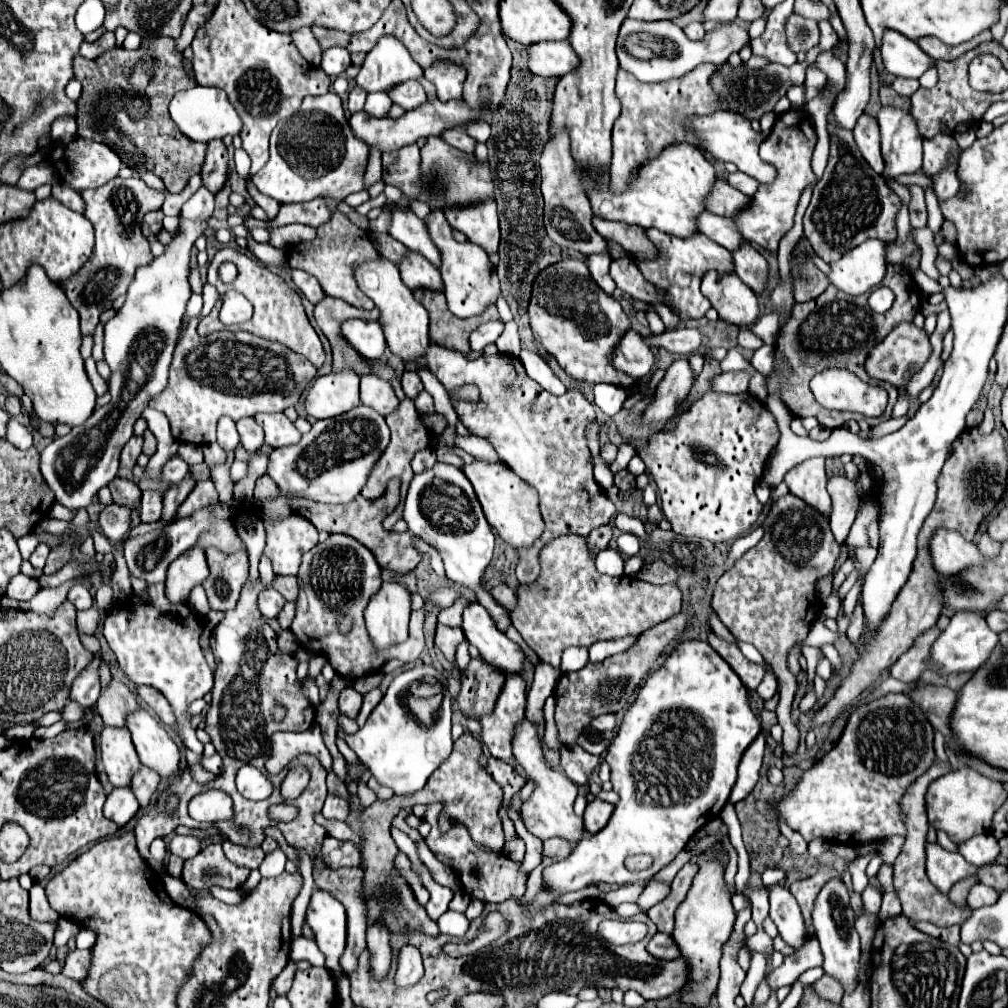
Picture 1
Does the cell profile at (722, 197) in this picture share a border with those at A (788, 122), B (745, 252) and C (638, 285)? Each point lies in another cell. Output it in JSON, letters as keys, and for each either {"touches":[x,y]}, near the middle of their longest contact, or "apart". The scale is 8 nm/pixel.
{"A":{"touches":[742,208]},"B":"apart","C":"apart"}

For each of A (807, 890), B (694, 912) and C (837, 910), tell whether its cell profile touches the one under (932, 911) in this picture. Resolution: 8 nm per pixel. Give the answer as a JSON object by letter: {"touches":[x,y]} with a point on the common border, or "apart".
{"A":"apart","B":"apart","C":"apart"}

